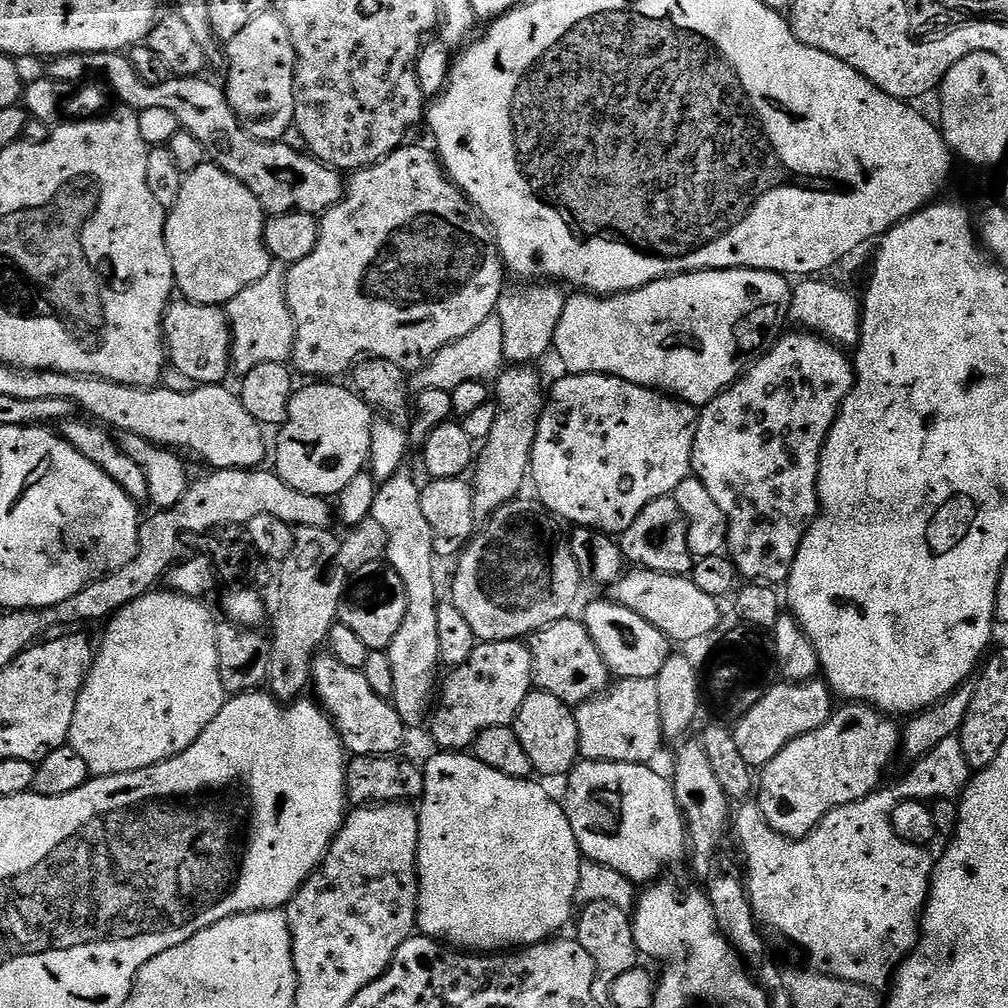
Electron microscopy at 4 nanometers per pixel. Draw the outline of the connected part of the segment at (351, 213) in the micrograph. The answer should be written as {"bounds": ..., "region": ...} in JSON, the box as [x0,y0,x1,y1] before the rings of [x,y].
{"bounds":[286,146,506,378],"region":[[[405,146],[394,150],[370,168],[355,169],[347,177],[344,199],[319,217],[320,237],[312,253],[302,258],[302,262],[289,267],[286,298],[296,323],[296,345],[290,364],[299,375],[301,372],[304,376],[312,376],[308,378],[340,378],[344,371],[345,375],[361,358],[389,360],[402,369],[419,370],[434,358],[434,354],[438,354],[438,350],[458,338],[466,338],[470,330],[478,330],[478,326],[482,326],[482,322],[489,320],[499,309],[500,298],[506,291],[506,269],[504,259],[500,257],[500,247],[496,245],[496,233],[464,195],[464,191],[448,177],[439,155],[431,147],[428,148]]]}

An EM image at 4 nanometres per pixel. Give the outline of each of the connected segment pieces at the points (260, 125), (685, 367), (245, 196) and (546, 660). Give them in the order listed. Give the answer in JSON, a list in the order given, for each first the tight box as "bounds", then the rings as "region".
[{"bounds":[226,10,296,141],"region":[[[275,10],[258,14],[254,22],[227,41],[226,60],[227,56],[232,63],[226,83],[228,105],[252,136],[259,140],[283,141],[296,119],[296,51],[290,26],[286,26],[282,14]]]},{"bounds":[554,268,793,406],"region":[[[723,268],[722,270],[706,270],[705,272],[683,272],[680,276],[667,276],[661,280],[655,280],[650,282],[646,286],[641,288],[635,288],[629,292],[617,292],[611,296],[602,296],[599,294],[572,294],[569,295],[564,302],[564,309],[562,310],[562,318],[558,322],[558,330],[556,331],[556,338],[554,341],[554,352],[555,355],[560,355],[560,360],[565,364],[569,373],[575,374],[578,372],[602,372],[606,376],[617,376],[622,378],[626,382],[631,384],[637,384],[643,388],[654,388],[657,392],[665,393],[669,396],[675,396],[677,400],[684,400],[686,403],[693,406],[703,406],[710,403],[714,397],[719,396],[725,388],[729,388],[732,384],[735,384],[745,372],[748,371],[749,367],[756,363],[765,352],[775,346],[776,341],[781,336],[785,335],[786,329],[790,324],[790,302],[792,301],[792,289],[793,285],[790,283],[789,277],[782,275],[780,272],[767,272],[766,270],[754,270],[753,268]]]},{"bounds":[166,162,274,306],"region":[[[205,162],[198,170],[187,173],[183,177],[182,194],[178,197],[178,206],[167,213],[166,246],[170,250],[170,258],[174,262],[176,287],[183,299],[194,304],[218,304],[226,306],[246,286],[254,286],[258,278],[262,278],[274,263],[268,251],[268,241],[264,234],[266,213],[258,198],[250,190],[238,182],[226,170],[217,164]]]},{"bounds":[532,619,610,706],"region":[[[572,619],[559,620],[540,632],[532,633],[532,679],[539,691],[554,694],[554,698],[570,706],[579,706],[608,691],[610,671],[594,644],[594,638],[587,632],[587,626],[579,619]]]}]

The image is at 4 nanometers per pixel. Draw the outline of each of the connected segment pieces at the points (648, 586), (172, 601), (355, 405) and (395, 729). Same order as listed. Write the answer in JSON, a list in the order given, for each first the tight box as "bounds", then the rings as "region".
[{"bounds":[611,567,720,642],"region":[[[633,567],[611,585],[613,601],[636,611],[650,625],[657,627],[672,642],[678,640],[700,640],[708,636],[720,624],[720,604],[717,597],[702,594],[688,576],[671,576]]]},{"bounds":[68,590,226,777],"region":[[[153,590],[147,592],[142,598],[130,602],[124,608],[120,609],[115,616],[107,621],[108,629],[104,632],[100,644],[95,649],[92,657],[92,669],[88,672],[86,682],[80,691],[78,706],[74,710],[74,722],[70,726],[68,735],[68,744],[74,750],[78,750],[78,755],[86,762],[89,773],[93,777],[113,776],[114,774],[126,774],[134,770],[143,770],[146,766],[154,766],[163,760],[174,758],[182,754],[182,750],[196,741],[198,734],[218,718],[226,699],[226,693],[222,686],[222,678],[218,670],[218,642],[216,641],[217,621],[212,620],[212,612],[199,599],[191,596],[181,596],[179,592],[171,590]]]},{"bounds":[274,382,373,498],"region":[[[312,382],[309,388],[293,391],[288,421],[279,429],[280,437],[274,444],[276,465],[274,471],[294,490],[302,490],[311,496],[325,498],[339,497],[340,492],[358,473],[365,471],[369,463],[370,442],[372,441],[373,409],[351,387],[343,388],[340,382]]]},{"bounds":[312,654,406,756],"region":[[[320,654],[312,661],[312,683],[315,699],[336,725],[336,733],[344,744],[345,753],[352,756],[394,756],[404,744],[406,727],[399,712],[385,697],[374,694],[363,671],[342,666],[331,654]]]}]

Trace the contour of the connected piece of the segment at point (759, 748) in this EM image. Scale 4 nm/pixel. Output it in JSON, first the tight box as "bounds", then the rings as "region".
{"bounds":[732,679,834,770],"region":[[[823,679],[809,680],[806,684],[794,684],[791,682],[776,682],[772,688],[745,716],[735,721],[732,733],[734,742],[738,742],[738,751],[742,758],[754,770],[763,769],[770,763],[794,738],[802,738],[802,734],[810,734],[818,730],[831,718],[834,711],[834,693]]]}

